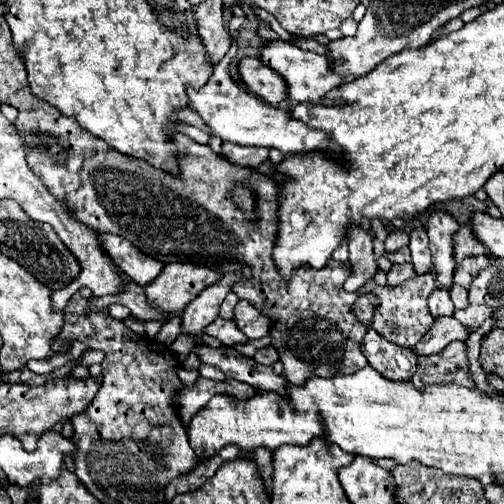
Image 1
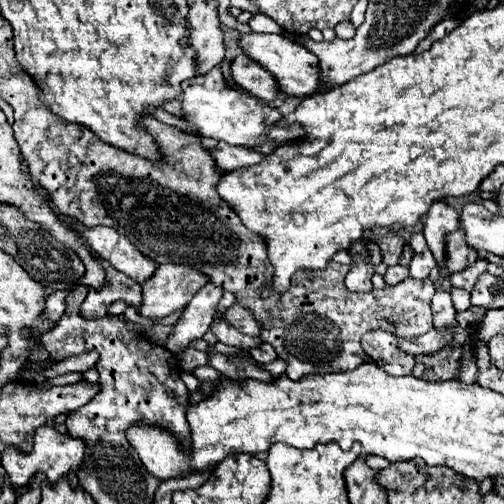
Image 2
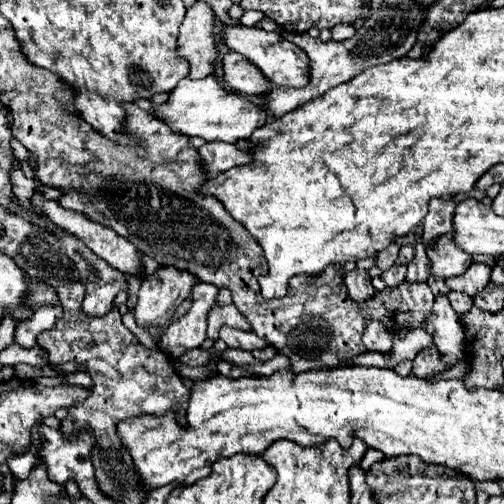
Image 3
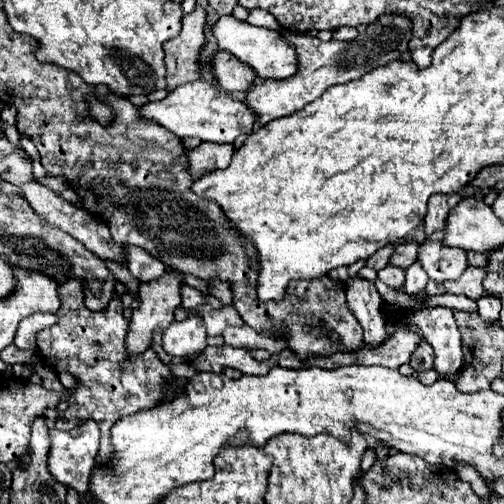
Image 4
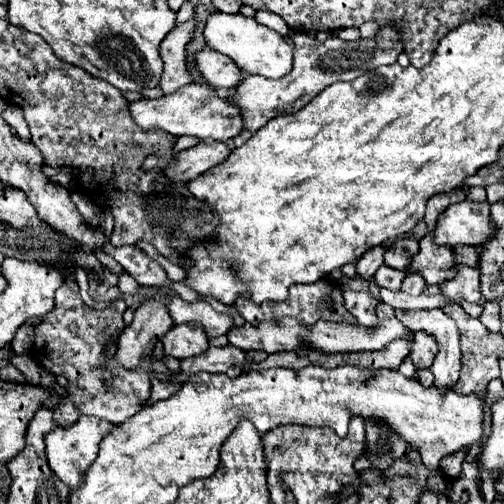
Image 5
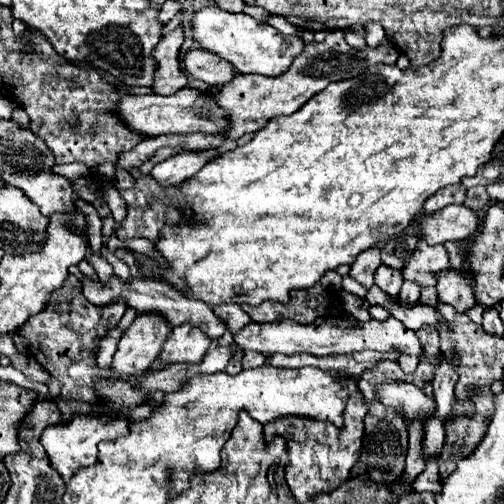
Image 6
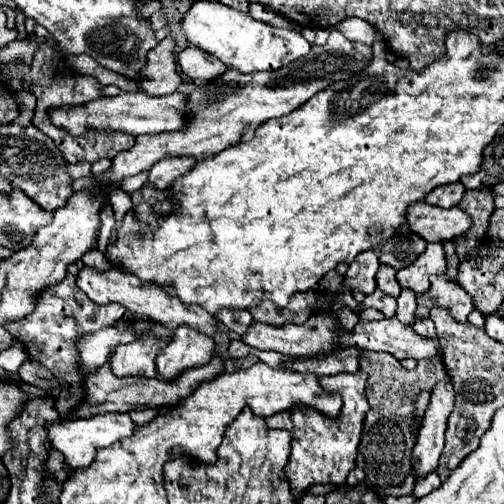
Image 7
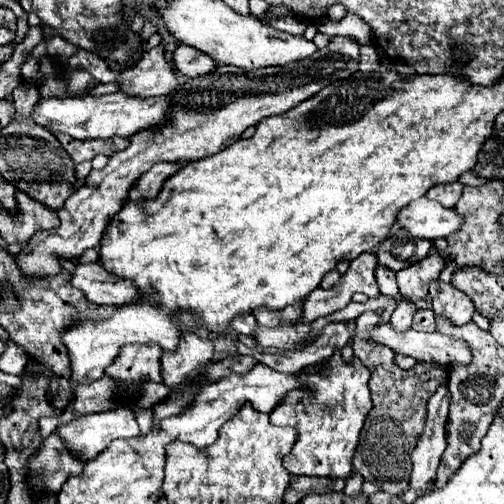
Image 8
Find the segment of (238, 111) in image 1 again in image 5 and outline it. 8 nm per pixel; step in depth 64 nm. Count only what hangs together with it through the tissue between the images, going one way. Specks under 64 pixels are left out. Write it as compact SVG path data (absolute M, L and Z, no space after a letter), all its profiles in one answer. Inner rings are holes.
M188 84L176 90L170 96L162 98L142 98L136 102L128 102L128 110L132 120L146 130L164 130L172 136L196 136L200 140L216 140L226 142L234 138L242 130L242 120L236 104L230 104L226 98L220 98L214 88L208 84Z

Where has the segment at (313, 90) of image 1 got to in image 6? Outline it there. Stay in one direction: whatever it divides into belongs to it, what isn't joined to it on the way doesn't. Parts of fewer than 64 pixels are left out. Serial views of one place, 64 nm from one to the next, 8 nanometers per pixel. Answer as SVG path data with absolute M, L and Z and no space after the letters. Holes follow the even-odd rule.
M204 6L194 12L192 18L192 34L200 48L218 54L220 58L228 60L236 72L240 74L264 74L264 76L278 76L290 68L290 62L304 52L304 40L300 36L284 36L274 26L266 22L258 22L252 16L240 12L232 14L222 10L220 6Z

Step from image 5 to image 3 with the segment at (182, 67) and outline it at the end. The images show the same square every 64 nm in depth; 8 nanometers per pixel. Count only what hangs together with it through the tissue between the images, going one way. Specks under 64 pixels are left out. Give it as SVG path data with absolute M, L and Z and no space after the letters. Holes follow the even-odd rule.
M196 2L188 8L186 18L180 26L176 50L178 56L190 64L190 72L186 76L190 80L204 78L212 72L212 64L216 58L212 20L212 8L204 2Z

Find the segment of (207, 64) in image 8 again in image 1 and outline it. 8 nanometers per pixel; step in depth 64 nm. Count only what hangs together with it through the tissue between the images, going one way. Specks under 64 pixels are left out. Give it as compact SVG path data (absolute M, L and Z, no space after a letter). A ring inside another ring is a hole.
M240 58L238 72L246 88L264 102L276 106L286 98L284 80L280 80L280 76L276 76L276 72L264 66L258 58Z

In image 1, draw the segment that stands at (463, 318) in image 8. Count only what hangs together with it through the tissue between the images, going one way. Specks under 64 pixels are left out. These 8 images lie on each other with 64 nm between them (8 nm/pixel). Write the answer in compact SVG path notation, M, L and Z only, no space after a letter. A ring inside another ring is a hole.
M476 256L476 258L470 258L470 260L464 260L456 272L454 272L454 284L460 284L464 288L470 288L472 280L478 276L480 268L486 268L490 264L490 258L488 256Z

